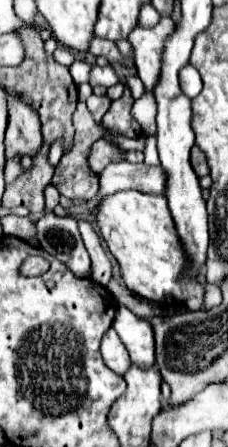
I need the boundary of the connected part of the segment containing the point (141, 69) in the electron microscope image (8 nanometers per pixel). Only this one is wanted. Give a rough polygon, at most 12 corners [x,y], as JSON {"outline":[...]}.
{"outline":[[172,18],[154,28],[136,26],[128,38],[146,90],[158,84],[162,44]]}

